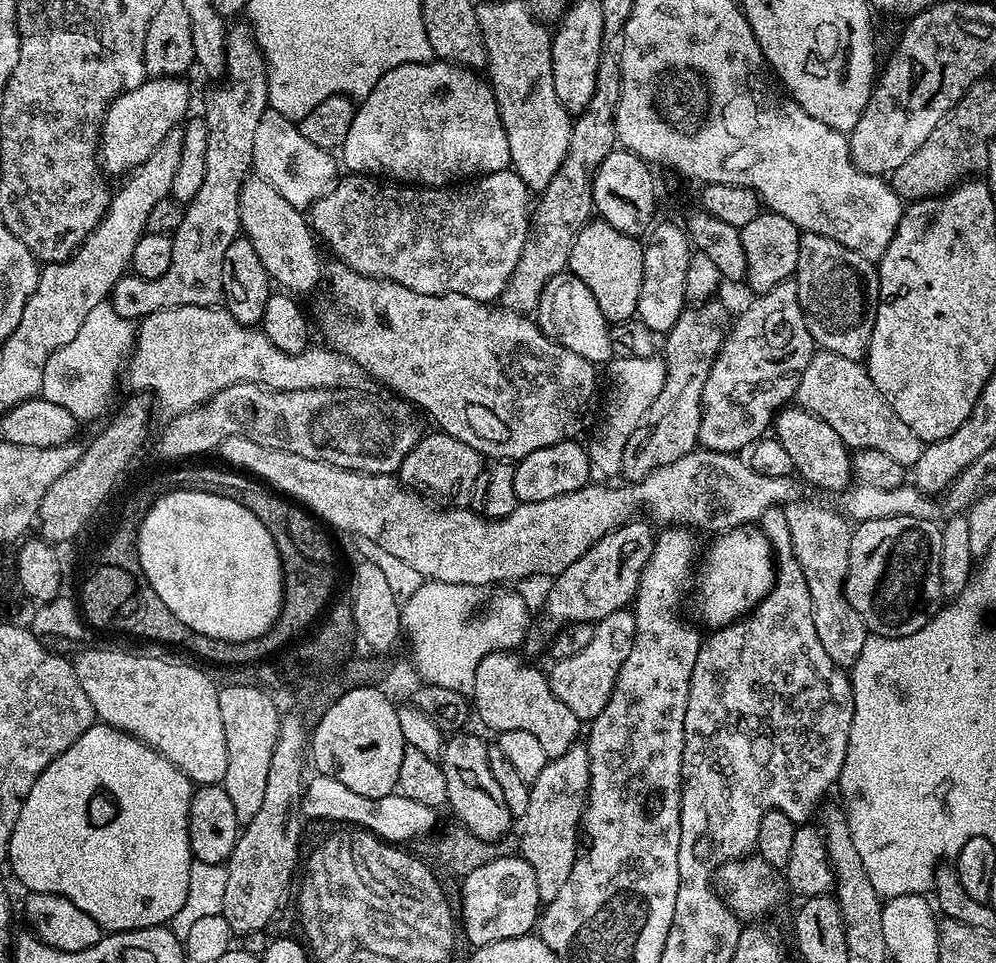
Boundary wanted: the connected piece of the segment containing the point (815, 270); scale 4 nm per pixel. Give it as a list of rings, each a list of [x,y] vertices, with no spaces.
[[[805,232],[798,246],[794,279],[813,345],[826,352],[842,354],[842,358],[863,361],[868,354],[874,322],[876,264],[834,242],[834,238]]]

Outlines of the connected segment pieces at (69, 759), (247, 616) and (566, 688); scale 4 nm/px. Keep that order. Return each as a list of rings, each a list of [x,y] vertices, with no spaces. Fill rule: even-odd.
[[[97,722],[93,724],[74,746],[70,746],[30,786],[30,794],[26,794],[26,802],[22,802],[22,814],[18,814],[18,822],[14,822],[14,834],[10,834],[10,850],[8,861],[13,866],[13,874],[17,881],[25,884],[28,892],[49,892],[70,898],[78,910],[86,910],[94,922],[105,933],[133,932],[139,928],[159,928],[167,925],[174,918],[182,904],[186,901],[187,890],[190,887],[190,868],[194,861],[190,850],[190,838],[188,837],[188,815],[190,814],[190,802],[194,785],[182,770],[174,767],[162,754],[158,754],[150,746],[146,746],[138,738],[134,738],[129,732],[123,732],[112,728],[109,724]]]
[[[167,492],[165,496],[157,496],[153,504],[148,507],[148,512],[140,519],[140,527],[137,530],[136,557],[140,559],[140,565],[144,571],[144,577],[150,582],[150,586],[166,602],[166,606],[179,618],[188,632],[197,632],[210,638],[222,638],[223,640],[256,640],[264,636],[272,629],[280,613],[280,603],[284,597],[285,569],[280,569],[281,549],[274,542],[271,528],[262,526],[246,506],[234,502],[230,498],[222,498],[218,494],[206,494],[205,492]]]
[[[628,608],[614,610],[614,614],[606,614],[595,625],[593,638],[578,654],[562,658],[552,664],[552,672],[547,673],[550,686],[559,701],[582,722],[590,722],[606,710],[606,702],[610,702],[610,694],[614,690],[614,682],[618,678],[618,670],[622,670],[622,662],[626,662],[626,654],[630,654],[630,646],[634,646],[634,614]]]

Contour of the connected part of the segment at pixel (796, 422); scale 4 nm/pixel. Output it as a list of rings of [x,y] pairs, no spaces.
[[[785,406],[776,414],[774,435],[790,454],[795,475],[801,481],[813,484],[824,492],[839,494],[849,487],[852,480],[852,458],[847,444],[834,434],[834,426],[826,426],[822,418],[810,414],[799,406]]]

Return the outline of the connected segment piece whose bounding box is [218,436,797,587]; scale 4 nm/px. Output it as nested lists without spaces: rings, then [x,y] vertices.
[[[245,436],[226,438],[218,445],[219,452],[225,460],[221,461],[229,469],[239,470],[263,482],[281,497],[303,506],[313,517],[323,521],[329,529],[337,528],[340,532],[350,532],[353,537],[362,535],[370,538],[375,545],[382,546],[388,553],[402,558],[407,565],[418,570],[425,581],[469,583],[470,586],[478,587],[500,586],[505,583],[503,580],[520,580],[523,576],[534,575],[535,572],[541,572],[542,575],[548,576],[547,578],[554,578],[562,570],[566,570],[566,566],[582,558],[582,554],[586,554],[586,550],[598,543],[603,536],[610,534],[615,528],[621,528],[637,514],[643,513],[640,512],[643,508],[649,512],[647,515],[657,525],[691,526],[696,530],[709,528],[712,534],[719,534],[728,531],[729,528],[751,525],[759,521],[760,516],[766,514],[766,510],[787,505],[797,495],[797,481],[792,476],[766,478],[766,474],[758,474],[758,470],[754,470],[743,455],[709,452],[707,448],[697,447],[696,451],[678,458],[678,462],[670,462],[670,466],[655,468],[649,476],[643,476],[635,482],[621,483],[621,488],[611,488],[608,485],[611,483],[608,482],[589,482],[570,494],[546,498],[546,502],[520,503],[514,514],[501,520],[489,520],[468,506],[448,506],[443,510],[430,506],[425,497],[401,486],[395,475],[379,476],[369,472],[332,468],[326,462],[314,462],[314,458],[302,458],[302,454],[274,450]]]

